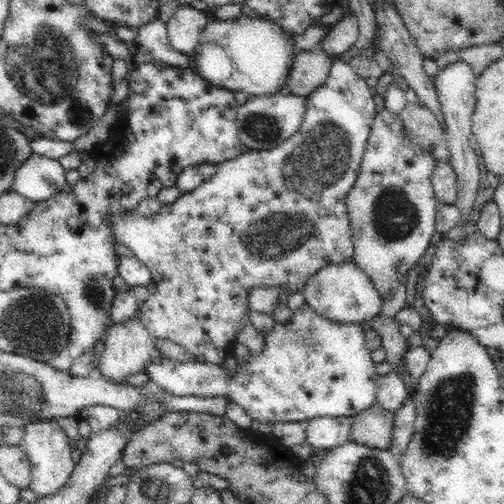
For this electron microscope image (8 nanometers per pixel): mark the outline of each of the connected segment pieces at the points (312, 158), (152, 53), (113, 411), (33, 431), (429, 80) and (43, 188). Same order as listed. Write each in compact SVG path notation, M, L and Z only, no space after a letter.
M335 57L335 62L330 66L330 74L322 86L314 89L306 96L306 110L303 124L300 129L288 140L275 146L270 151L246 149L240 156L232 158L222 164L217 165L216 172L192 192L182 192L176 202L170 204L161 204L159 212L154 216L146 218L138 214L136 210L124 212L124 214L114 214L110 218L112 223L112 233L116 237L118 244L128 246L136 255L135 259L142 262L150 270L152 282L156 283L156 291L148 296L148 299L139 306L139 317L146 330L153 338L168 339L183 346L190 354L193 354L198 361L204 361L212 364L224 364L225 357L234 354L234 344L236 343L236 332L242 330L244 326L250 324L248 319L248 290L252 288L276 288L283 290L286 294L303 292L308 278L312 274L324 269L332 264L352 263L353 262L353 230L350 226L347 214L346 194L352 190L356 178L360 172L360 162L364 158L364 146L371 132L373 119L377 114L374 109L374 100L372 92L365 79L360 78L351 68L342 60Z
M158 18L138 27L136 30L136 36L134 42L142 52L144 52L149 58L159 64L170 64L172 67L192 68L189 62L189 56L182 52L173 50L170 45L170 40L167 34L166 24Z
M92 405L81 408L74 416L80 436L88 438L95 432L109 429L120 416L120 411L113 406Z
M38 420L24 426L21 448L25 450L31 465L30 489L38 495L38 499L53 496L61 490L75 470L71 451L73 442L68 438L64 430L52 420Z
M383 1L377 2L375 16L379 30L378 48L384 52L384 55L396 67L398 74L405 78L408 86L414 90L423 106L433 112L436 119L441 126L443 126L443 130L446 130L444 129L444 126L446 126L444 125L444 114L436 94L433 77L429 76L426 71L424 71L422 65L425 58L418 51L414 40L411 38L404 22L399 18L395 7L393 4L386 4L386 2Z
M32 153L16 170L12 190L33 202L48 200L68 183L60 161Z

